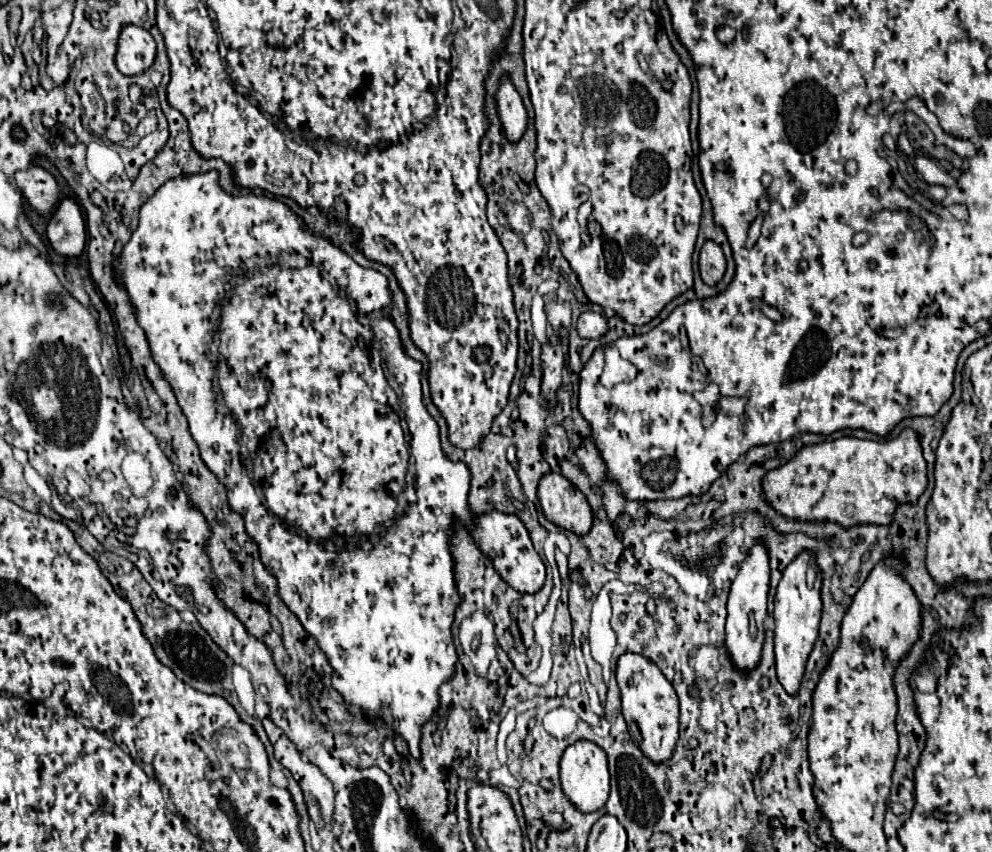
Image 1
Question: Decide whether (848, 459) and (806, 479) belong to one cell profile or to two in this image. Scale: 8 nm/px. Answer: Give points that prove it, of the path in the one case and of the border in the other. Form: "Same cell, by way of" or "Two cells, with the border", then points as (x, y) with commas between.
Same cell, by way of (822, 457)

